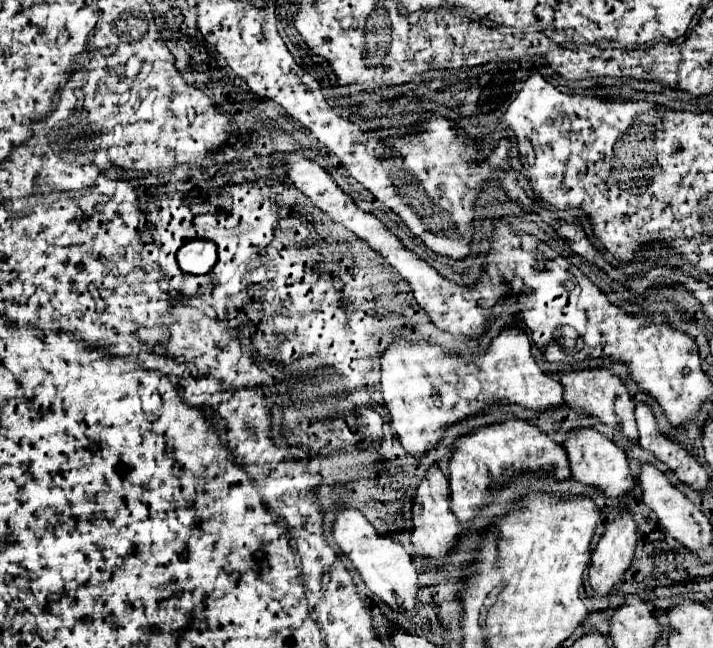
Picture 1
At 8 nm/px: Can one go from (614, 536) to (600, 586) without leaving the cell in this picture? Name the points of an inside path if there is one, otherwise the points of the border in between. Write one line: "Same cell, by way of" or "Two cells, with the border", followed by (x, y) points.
Same cell, by way of (608, 543)

